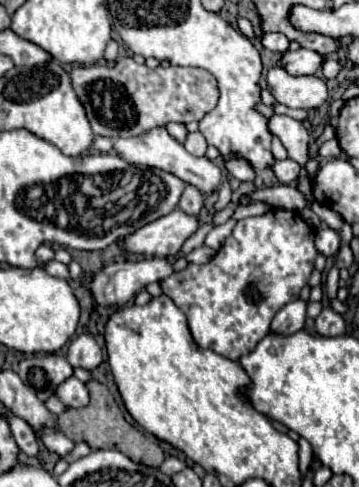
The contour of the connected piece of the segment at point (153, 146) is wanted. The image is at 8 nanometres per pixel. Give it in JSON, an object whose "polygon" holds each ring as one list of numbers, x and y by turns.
{"polygon":[[164,126,152,128,152,130,144,132,144,134,130,136,130,138,116,138,114,140,114,150,128,164,134,164,134,166,150,166,150,168,166,170,166,172,178,176,180,180,184,180,186,184,196,186,202,194,212,194,212,190,218,190,218,186,222,182,222,174,220,174,220,170,218,170,216,164,212,164,208,158,198,158,198,156,186,152,186,148,180,142,176,142,166,132]]}

